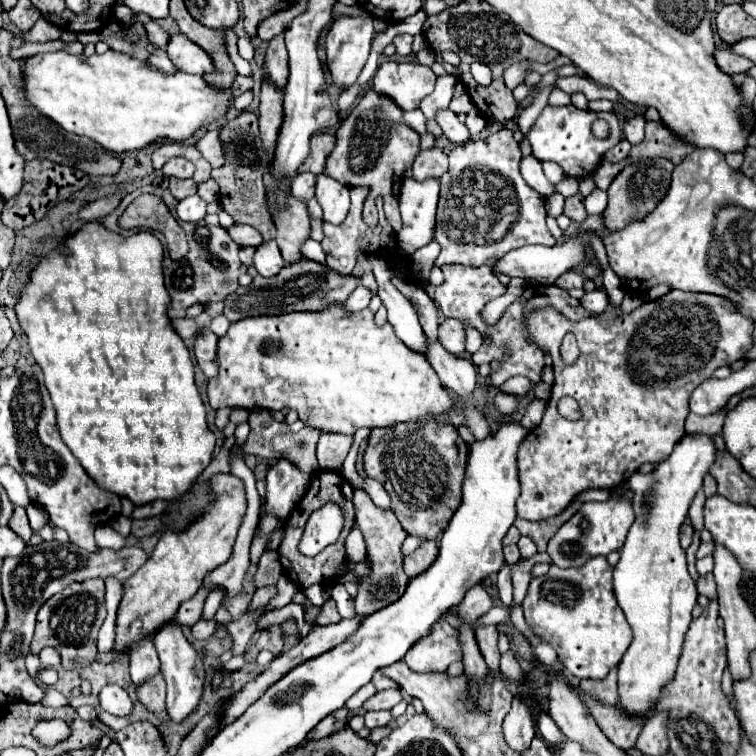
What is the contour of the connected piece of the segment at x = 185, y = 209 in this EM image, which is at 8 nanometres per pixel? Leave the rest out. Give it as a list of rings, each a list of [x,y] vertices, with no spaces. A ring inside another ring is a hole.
[[[193,194],[193,196],[189,196],[177,204],[177,216],[185,222],[199,222],[207,214],[205,208],[207,208],[207,202],[201,196]]]

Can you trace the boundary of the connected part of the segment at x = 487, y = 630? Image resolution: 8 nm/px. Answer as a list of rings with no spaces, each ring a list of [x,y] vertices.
[[[479,626],[477,632],[477,644],[481,648],[481,654],[489,666],[489,670],[499,670],[499,648],[497,648],[497,626]]]

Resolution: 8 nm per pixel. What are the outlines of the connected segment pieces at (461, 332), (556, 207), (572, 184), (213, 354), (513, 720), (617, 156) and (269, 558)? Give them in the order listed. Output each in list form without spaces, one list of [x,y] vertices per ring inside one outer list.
[[[445,318],[439,326],[439,342],[453,356],[461,356],[465,352],[465,328],[459,320]]]
[[[553,194],[549,200],[547,200],[547,214],[557,218],[561,212],[563,212],[563,196],[561,194]]]
[[[566,177],[560,183],[555,185],[556,192],[561,193],[565,198],[573,196],[579,192],[579,181],[577,179]]]
[[[201,332],[195,338],[193,352],[195,352],[197,364],[203,370],[203,374],[207,378],[217,376],[217,336],[213,332],[207,332],[207,334]]]
[[[523,696],[513,698],[513,708],[503,722],[503,732],[507,744],[513,750],[523,752],[531,746],[531,740],[535,738],[535,718],[531,706]]]
[[[623,138],[615,148],[611,148],[607,154],[603,154],[603,158],[609,162],[623,162],[627,158],[627,150],[631,150],[631,144]]]
[[[273,554],[261,556],[257,566],[259,568],[257,568],[257,574],[255,574],[255,588],[275,586],[277,584],[277,564],[273,560]]]

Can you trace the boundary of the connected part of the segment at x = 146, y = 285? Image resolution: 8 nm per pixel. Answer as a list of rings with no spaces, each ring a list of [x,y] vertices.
[[[99,222],[85,224],[75,236],[65,238],[63,244],[71,250],[71,256],[63,256],[55,250],[47,258],[43,258],[37,270],[29,276],[29,282],[25,284],[23,294],[15,306],[15,314],[27,336],[31,354],[45,374],[45,386],[57,412],[57,426],[63,436],[63,442],[71,448],[71,454],[81,462],[83,470],[95,480],[99,488],[113,492],[119,498],[127,498],[135,506],[151,504],[155,500],[179,504],[189,492],[193,492],[195,480],[213,460],[215,434],[207,426],[205,404],[193,382],[193,364],[189,358],[189,350],[185,348],[183,340],[179,340],[179,336],[171,332],[171,324],[167,316],[167,290],[163,284],[163,272],[161,272],[163,246],[151,232],[137,232],[131,238],[123,238],[115,232],[105,230],[105,226]]]

